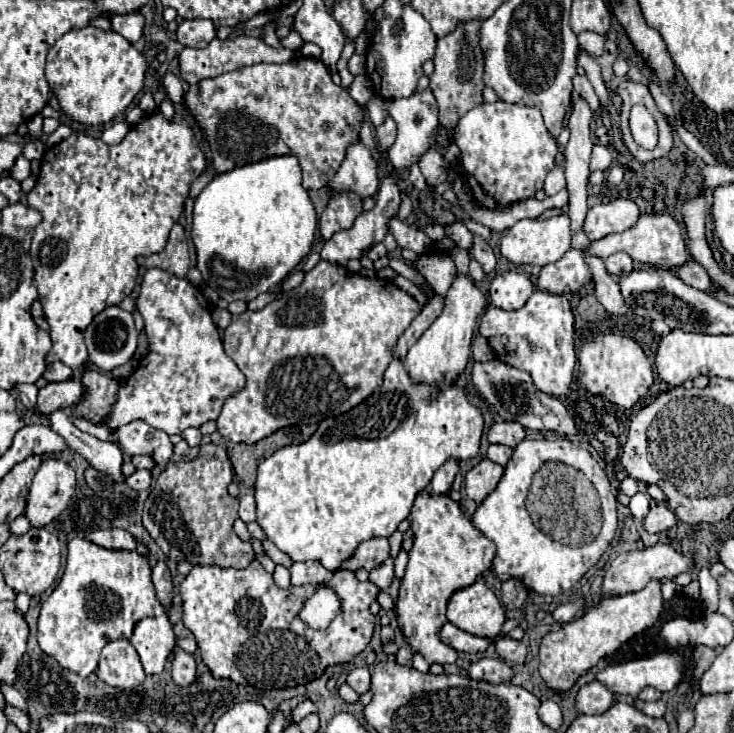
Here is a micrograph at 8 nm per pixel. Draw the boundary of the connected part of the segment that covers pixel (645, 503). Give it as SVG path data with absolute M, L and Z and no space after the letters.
M637 492L637 494L631 498L631 502L629 502L629 510L631 510L633 518L643 520L643 518L647 516L647 512L649 512L649 506L651 506L649 502L651 502L651 496L649 496L647 492Z

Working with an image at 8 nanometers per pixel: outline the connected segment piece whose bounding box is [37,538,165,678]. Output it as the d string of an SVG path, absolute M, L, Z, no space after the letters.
M73 538L67 544L67 568L51 592L51 596L41 604L39 624L37 624L37 638L39 646L45 654L55 658L63 668L87 678L99 664L99 654L107 642L113 640L129 640L133 634L135 624L141 618L155 618L157 614L165 614L165 608L157 600L153 582L151 582L151 568L149 562L137 552L125 550L105 550L89 540Z

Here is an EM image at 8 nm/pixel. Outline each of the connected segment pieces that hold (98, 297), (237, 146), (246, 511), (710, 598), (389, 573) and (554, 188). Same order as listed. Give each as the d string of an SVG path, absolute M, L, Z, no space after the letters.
M161 112L145 114L141 122L131 126L129 134L117 146L73 132L69 138L45 150L41 172L35 188L27 194L27 204L43 216L33 234L31 260L35 266L39 300L51 326L49 334L53 348L49 350L47 360L75 362L75 368L87 362L87 348L83 342L85 328L97 312L119 304L131 294L139 270L135 258L155 254L165 248L167 236L183 212L189 188L193 180L205 172L205 168L207 162L199 148L195 130L179 112L175 112L171 120L167 120Z
M297 56L297 62L293 58L289 64L255 64L191 84L185 106L207 130L219 174L267 156L295 154L307 190L323 188L333 180L345 148L359 136L363 118L363 108L347 90L333 84L325 64L307 56Z
M243 494L239 498L239 518L249 524L257 520L257 512L255 512L255 496L253 494Z
M701 568L697 578L701 584L701 600L703 600L705 612L715 612L717 610L717 582L711 578L709 568Z
M387 558L381 566L377 566L377 568L373 568L371 572L369 572L369 580L379 588L379 590L387 590L389 586L391 586L391 582L393 582L393 558Z
M555 166L547 178L545 178L545 194L547 196L553 196L557 194L561 188L565 188L565 168L563 166Z

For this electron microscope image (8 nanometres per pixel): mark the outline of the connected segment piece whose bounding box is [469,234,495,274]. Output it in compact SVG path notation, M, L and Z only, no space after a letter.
M477 234L473 236L473 248L469 250L469 258L471 258L471 260L477 260L487 274L495 268L493 248L491 248L487 242L483 242L483 238L477 236Z

